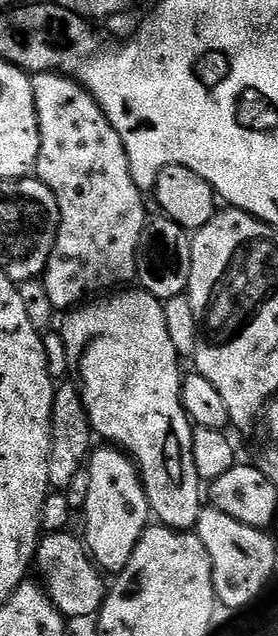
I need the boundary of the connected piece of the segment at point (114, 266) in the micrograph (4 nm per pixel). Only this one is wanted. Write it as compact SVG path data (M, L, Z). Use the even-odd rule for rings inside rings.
M57 72L37 73L33 81L40 134L36 176L52 190L60 217L58 243L46 264L44 283L54 309L70 310L95 294L129 285L126 283L137 277L136 254L148 213L142 205L143 192L132 182L126 147L120 142L120 134L116 134L112 122L108 122L102 108L94 101L94 95L86 91L77 79Z

